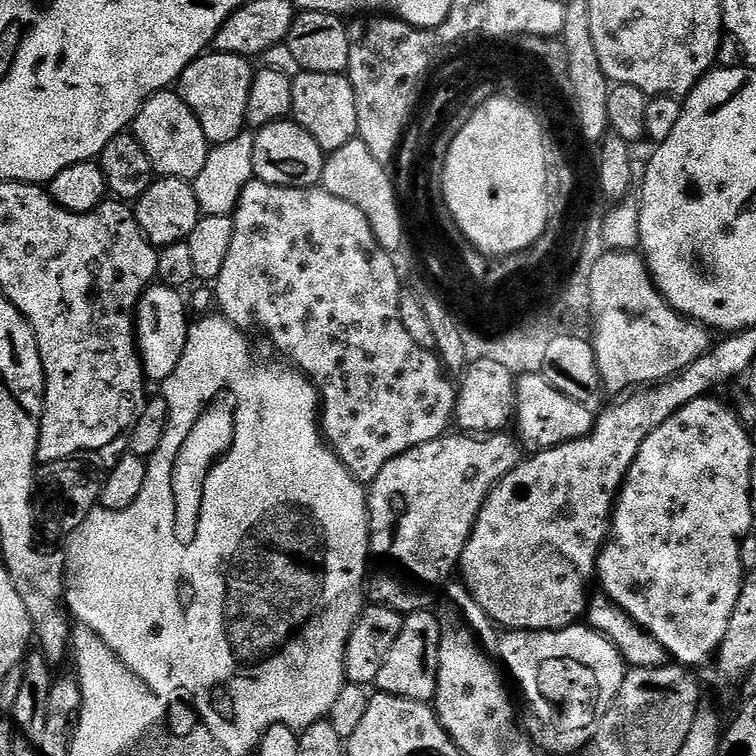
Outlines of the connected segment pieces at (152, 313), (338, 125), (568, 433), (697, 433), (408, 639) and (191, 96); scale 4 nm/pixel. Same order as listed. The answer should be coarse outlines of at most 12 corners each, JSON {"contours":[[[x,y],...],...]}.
{"contours":[[[156,282],[136,307],[145,377],[163,382],[186,350],[190,308]],[[347,75],[292,77],[291,119],[325,154],[358,136]],[[517,379],[514,428],[543,450],[590,435],[588,404]],[[701,398],[642,442],[586,620],[632,668],[719,652],[749,429]],[[404,616],[375,687],[435,701],[440,621]],[[209,51],[180,75],[180,97],[209,145],[245,135],[247,56]]]}

